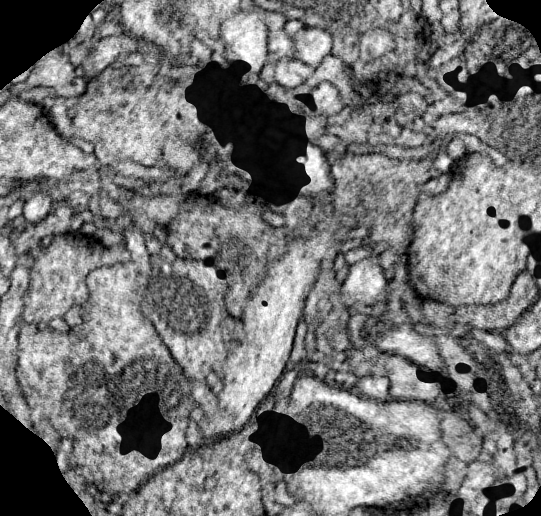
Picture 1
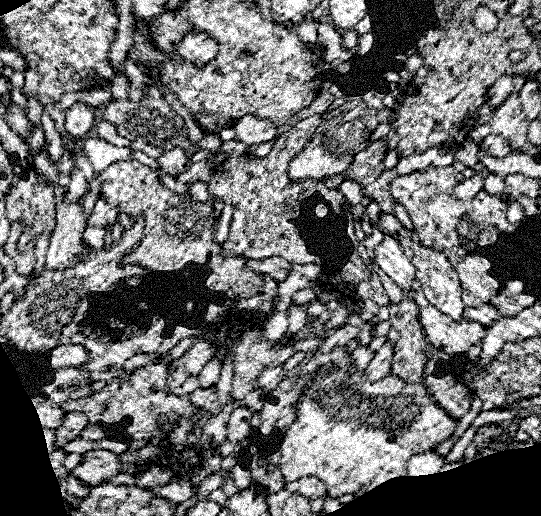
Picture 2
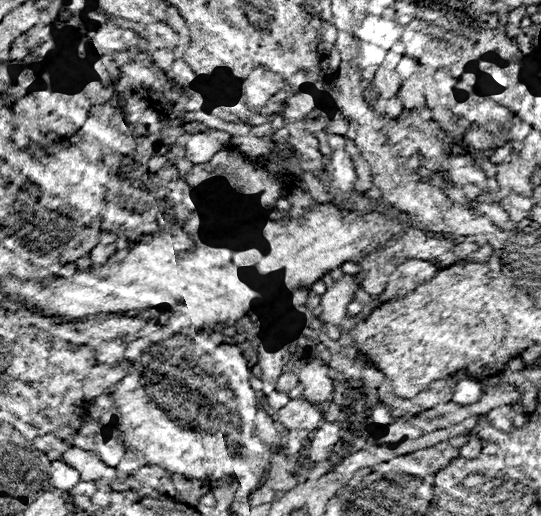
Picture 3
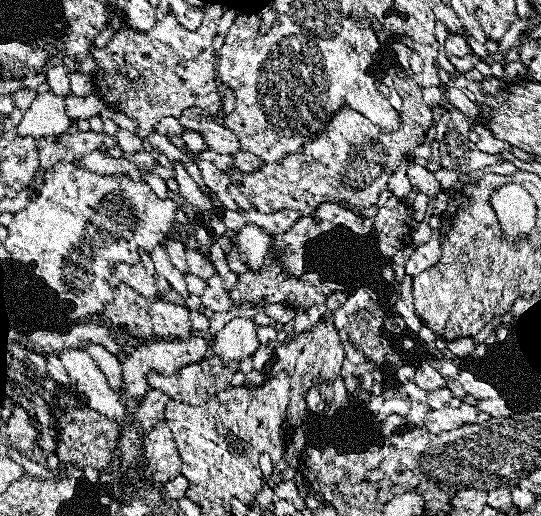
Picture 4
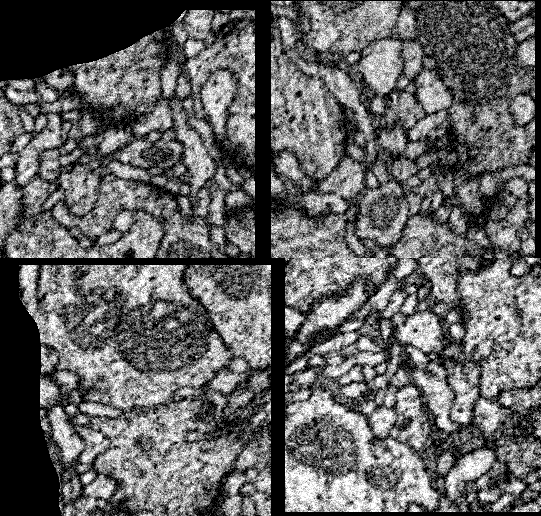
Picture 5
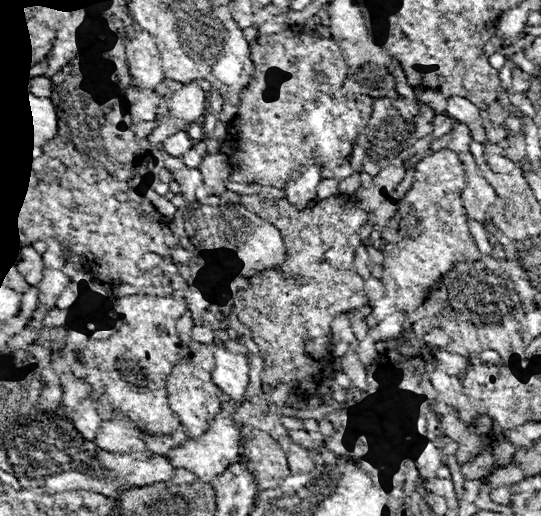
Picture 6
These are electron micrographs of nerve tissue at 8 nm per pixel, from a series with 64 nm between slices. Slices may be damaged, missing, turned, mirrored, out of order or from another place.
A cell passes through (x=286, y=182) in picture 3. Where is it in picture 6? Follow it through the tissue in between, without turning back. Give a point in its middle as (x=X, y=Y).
(x=288, y=314)

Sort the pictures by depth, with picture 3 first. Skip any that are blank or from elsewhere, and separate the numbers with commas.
3, 1, 5, 4, 2, 6

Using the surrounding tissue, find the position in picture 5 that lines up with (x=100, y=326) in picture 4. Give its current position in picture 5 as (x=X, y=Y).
(x=428, y=458)

